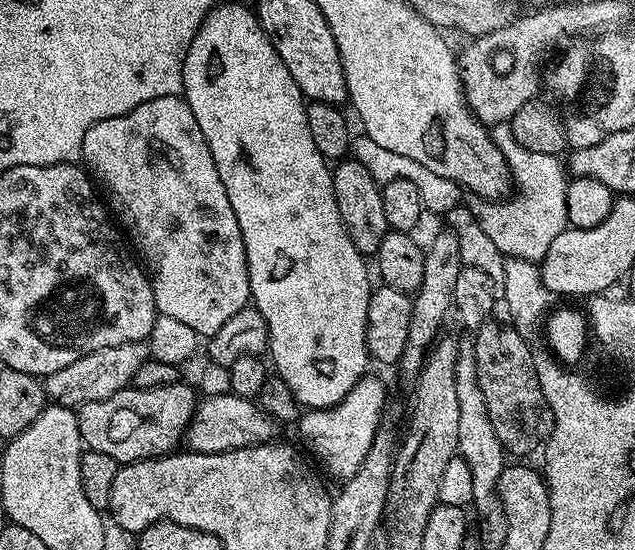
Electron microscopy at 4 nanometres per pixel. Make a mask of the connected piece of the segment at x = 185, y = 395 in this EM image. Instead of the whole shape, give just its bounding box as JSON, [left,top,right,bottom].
[76,382,199,465]

